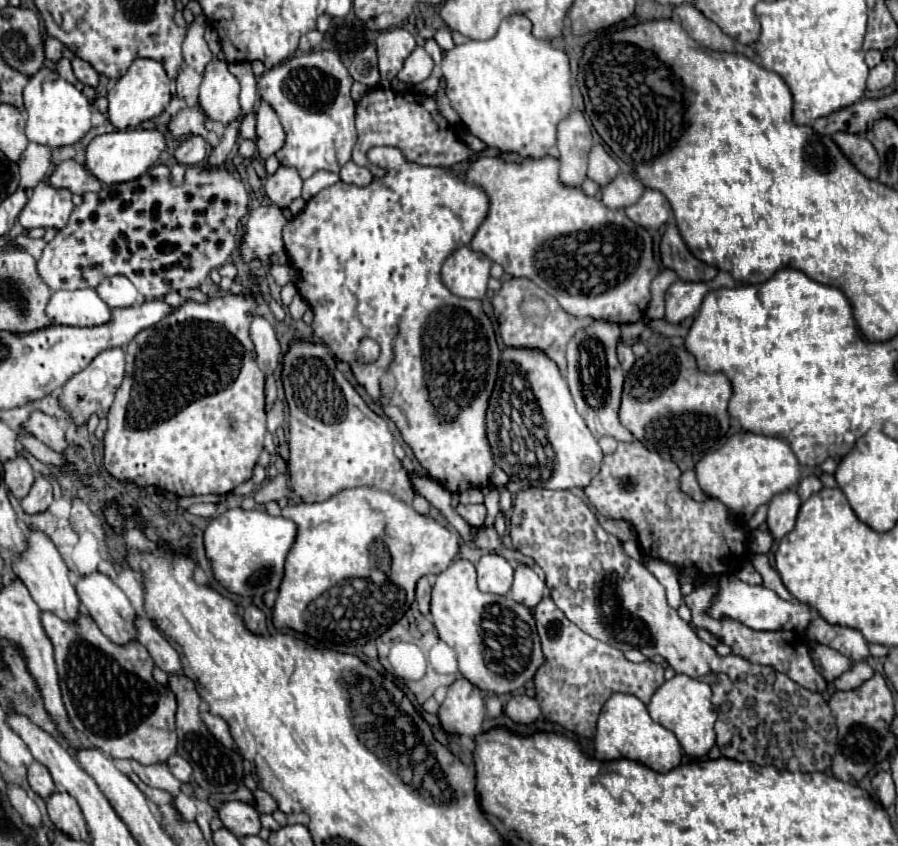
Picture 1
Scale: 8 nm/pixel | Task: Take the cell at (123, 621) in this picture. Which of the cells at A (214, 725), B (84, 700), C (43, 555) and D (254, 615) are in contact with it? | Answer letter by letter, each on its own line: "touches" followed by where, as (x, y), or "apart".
A: apart
B: touches (104, 633)
C: touches (77, 594)
D: apart

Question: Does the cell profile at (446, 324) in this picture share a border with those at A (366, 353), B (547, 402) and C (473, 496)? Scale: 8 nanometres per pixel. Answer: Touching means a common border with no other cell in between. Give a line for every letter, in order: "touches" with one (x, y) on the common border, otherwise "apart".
A: touches (358, 346)
B: touches (485, 412)
C: touches (471, 487)

